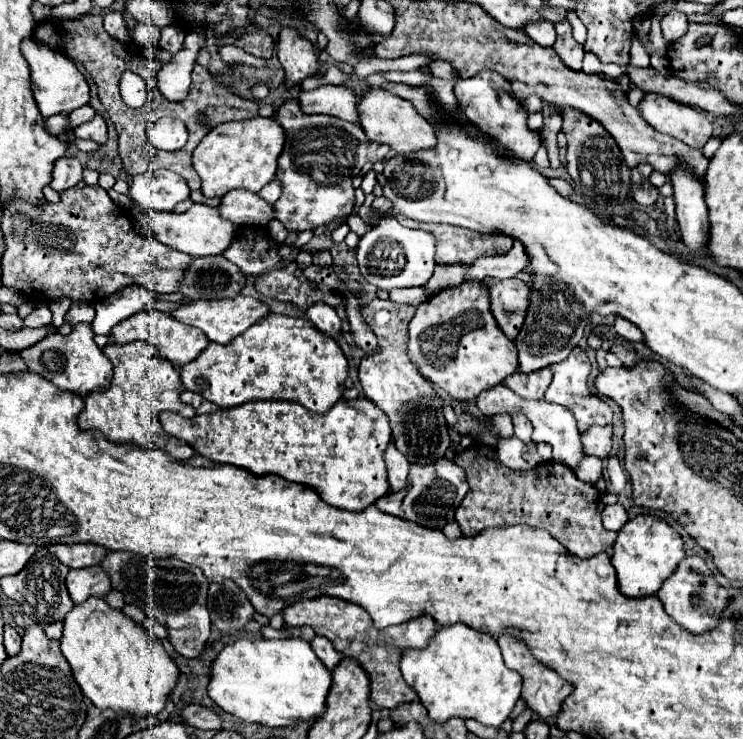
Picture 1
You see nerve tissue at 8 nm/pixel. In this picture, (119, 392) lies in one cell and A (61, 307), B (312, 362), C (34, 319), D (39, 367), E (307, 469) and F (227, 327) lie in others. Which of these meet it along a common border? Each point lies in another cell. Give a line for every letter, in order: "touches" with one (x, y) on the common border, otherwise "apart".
A: apart
B: touches (180, 378)
C: apart
D: touches (112, 375)
E: touches (173, 436)
F: apart

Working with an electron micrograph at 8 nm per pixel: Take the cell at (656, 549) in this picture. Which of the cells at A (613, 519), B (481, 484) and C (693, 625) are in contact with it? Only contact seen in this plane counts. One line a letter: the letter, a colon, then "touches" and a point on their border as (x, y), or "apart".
A: touches (623, 524)
B: touches (615, 539)
C: touches (671, 572)

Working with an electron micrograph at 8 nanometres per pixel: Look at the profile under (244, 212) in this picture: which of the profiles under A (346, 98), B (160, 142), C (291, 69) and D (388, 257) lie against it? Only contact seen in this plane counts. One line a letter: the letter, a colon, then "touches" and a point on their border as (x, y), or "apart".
A: apart
B: apart
C: apart
D: apart

